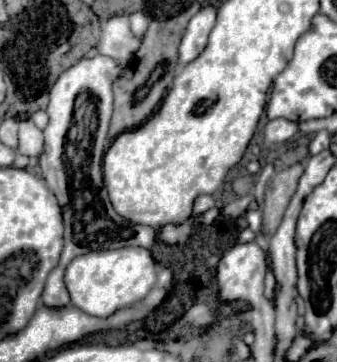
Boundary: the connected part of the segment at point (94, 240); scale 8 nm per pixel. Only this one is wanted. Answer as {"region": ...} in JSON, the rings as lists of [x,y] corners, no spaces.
{"region":[[[95,55],[91,59],[81,59],[79,63],[75,63],[71,69],[63,71],[57,79],[57,83],[51,89],[51,101],[47,107],[47,115],[49,115],[49,125],[43,131],[45,133],[45,149],[39,157],[39,165],[41,165],[41,173],[43,179],[49,187],[49,191],[55,193],[55,197],[59,199],[61,211],[63,211],[63,221],[65,221],[65,249],[59,261],[59,267],[55,267],[47,279],[41,303],[45,307],[53,307],[53,309],[63,309],[69,307],[69,293],[63,285],[63,271],[67,267],[67,263],[83,253],[89,251],[99,251],[99,249],[121,249],[121,247],[143,247],[143,249],[151,249],[151,245],[155,243],[155,229],[151,227],[143,227],[137,225],[133,227],[131,221],[123,219],[111,205],[107,191],[103,189],[103,155],[107,149],[107,129],[109,129],[109,119],[111,119],[111,111],[113,111],[113,91],[111,91],[111,83],[121,75],[123,67],[119,67],[113,59],[109,57],[101,57]]]}

